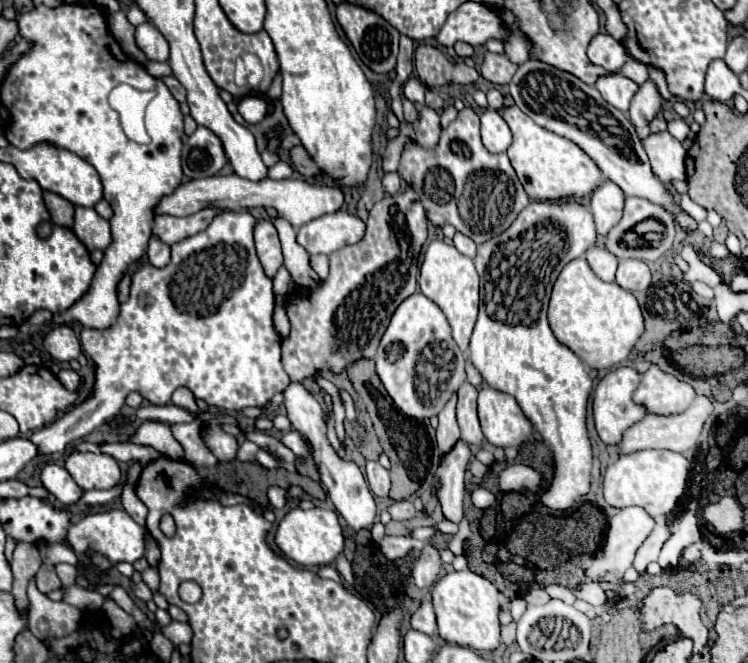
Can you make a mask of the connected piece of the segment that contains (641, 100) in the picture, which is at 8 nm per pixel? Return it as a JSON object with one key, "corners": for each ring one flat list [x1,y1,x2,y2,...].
{"corners":[[646,82,638,88,638,92,634,94,632,102,630,102,630,110,628,110,628,118,632,122,632,126,638,132,638,138,644,140,650,134,650,120,656,118,656,114,660,112,662,106,662,98,656,92,656,86,652,82]]}

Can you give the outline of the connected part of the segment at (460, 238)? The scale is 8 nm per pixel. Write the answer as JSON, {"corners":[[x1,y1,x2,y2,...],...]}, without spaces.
{"corners":[[456,234,454,236,454,246,462,252,462,254,466,254,468,258,474,258,476,256,476,244,468,238,468,236,464,236,464,234]]}

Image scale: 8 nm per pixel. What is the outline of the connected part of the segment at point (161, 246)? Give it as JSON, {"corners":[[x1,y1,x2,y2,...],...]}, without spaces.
{"corners":[[152,236,150,244,148,244,148,254,146,256,148,256,150,264,162,268,162,266,166,266,170,262,170,246,164,244,160,238]]}

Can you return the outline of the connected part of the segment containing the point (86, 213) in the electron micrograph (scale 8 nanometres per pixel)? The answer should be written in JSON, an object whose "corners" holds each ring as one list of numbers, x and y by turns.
{"corners":[[76,206,74,228,72,230,86,244,88,250,92,250,92,248,106,250,110,246,110,242,112,242,108,220,100,218,94,208]]}

